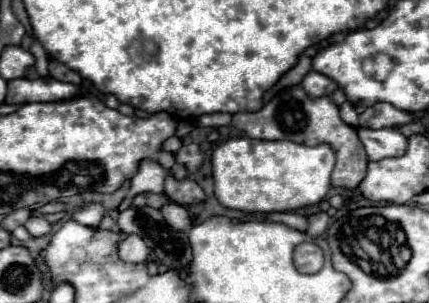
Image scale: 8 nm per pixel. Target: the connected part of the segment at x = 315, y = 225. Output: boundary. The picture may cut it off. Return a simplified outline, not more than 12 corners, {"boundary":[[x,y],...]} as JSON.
{"boundary":[[326,212],[308,216],[310,236],[322,236],[328,228],[330,216]]}

